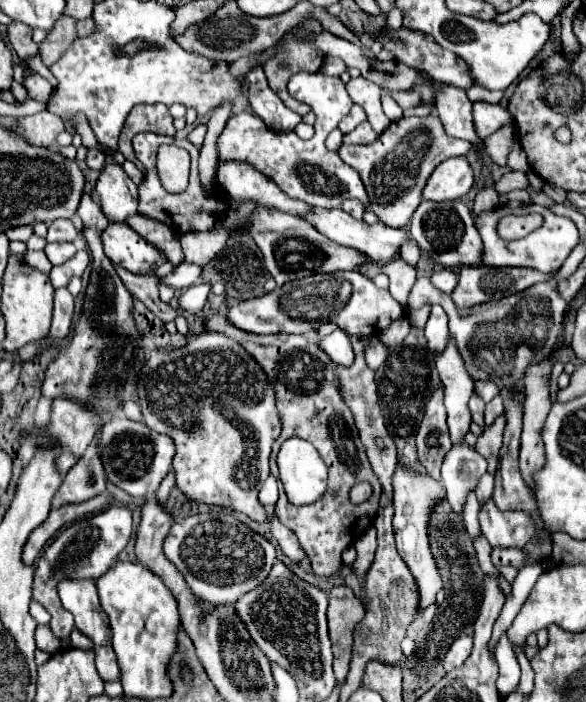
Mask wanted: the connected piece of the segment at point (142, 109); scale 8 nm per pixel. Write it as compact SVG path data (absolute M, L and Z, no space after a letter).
M156 103L156 105L138 105L130 111L130 115L124 123L120 143L118 143L120 153L124 153L124 157L128 161L132 161L145 174L146 169L135 157L132 147L132 139L140 131L152 131L152 133L158 133L158 135L174 137L176 129L172 125L172 115L168 113L168 107L160 105L160 103Z

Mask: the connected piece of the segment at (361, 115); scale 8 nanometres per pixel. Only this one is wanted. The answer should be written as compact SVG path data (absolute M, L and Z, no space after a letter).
M352 105L350 113L340 121L338 129L340 129L342 133L350 133L350 131L352 131L358 123L362 123L362 121L366 121L366 113L364 113L364 109L358 107L358 105Z

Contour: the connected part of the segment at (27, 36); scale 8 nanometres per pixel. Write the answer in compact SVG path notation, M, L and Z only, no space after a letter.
M10 23L8 25L8 41L12 43L14 51L26 63L28 57L38 55L38 45L32 39L32 27L26 27L24 23Z

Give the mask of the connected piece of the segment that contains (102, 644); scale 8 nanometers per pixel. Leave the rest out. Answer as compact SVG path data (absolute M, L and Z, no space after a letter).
M64 579L62 583L58 583L58 595L60 595L60 601L62 601L64 609L68 609L74 615L76 629L92 639L94 653L96 653L96 669L98 669L100 677L104 681L118 681L120 679L120 669L118 669L118 663L116 663L116 655L112 651L112 633L110 633L110 627L108 627L106 613L100 611L96 583L90 581L90 579L80 579L80 581Z

